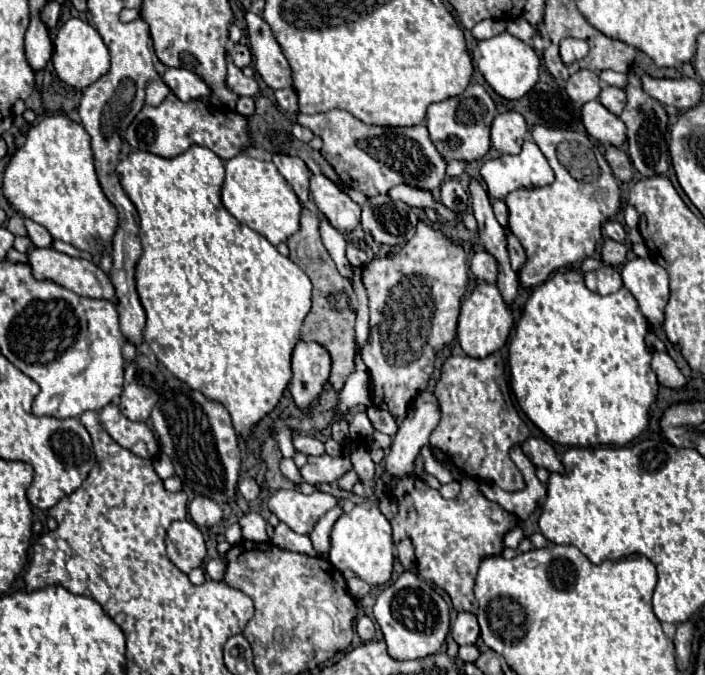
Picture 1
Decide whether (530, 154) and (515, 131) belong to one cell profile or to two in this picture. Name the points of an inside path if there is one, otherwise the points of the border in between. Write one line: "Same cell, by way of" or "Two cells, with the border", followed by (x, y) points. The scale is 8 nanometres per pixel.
Two cells, with the border (501, 154), (519, 154), (520, 150), (522, 149), (522, 144), (525, 142), (525, 139), (529, 137)

